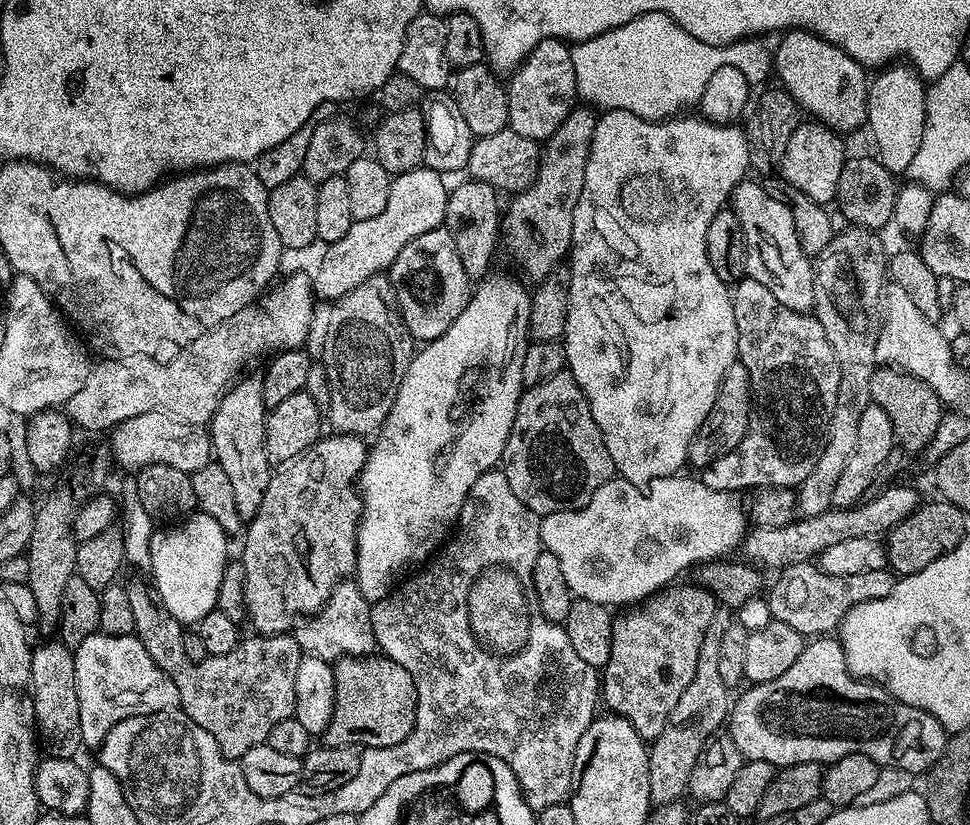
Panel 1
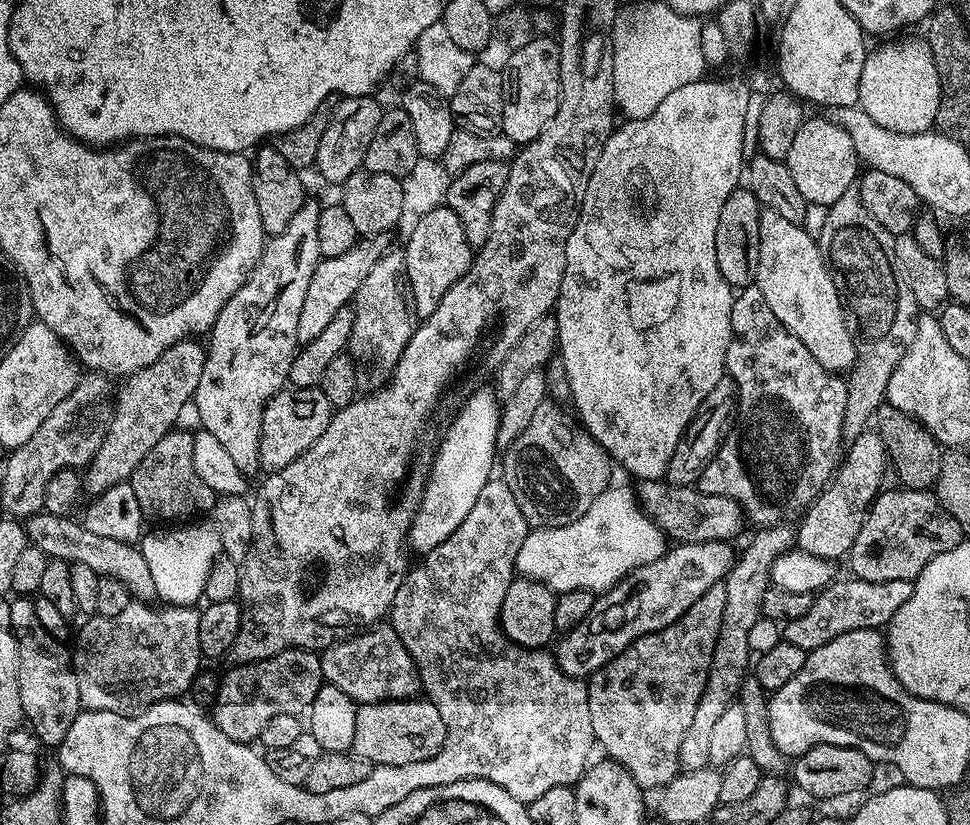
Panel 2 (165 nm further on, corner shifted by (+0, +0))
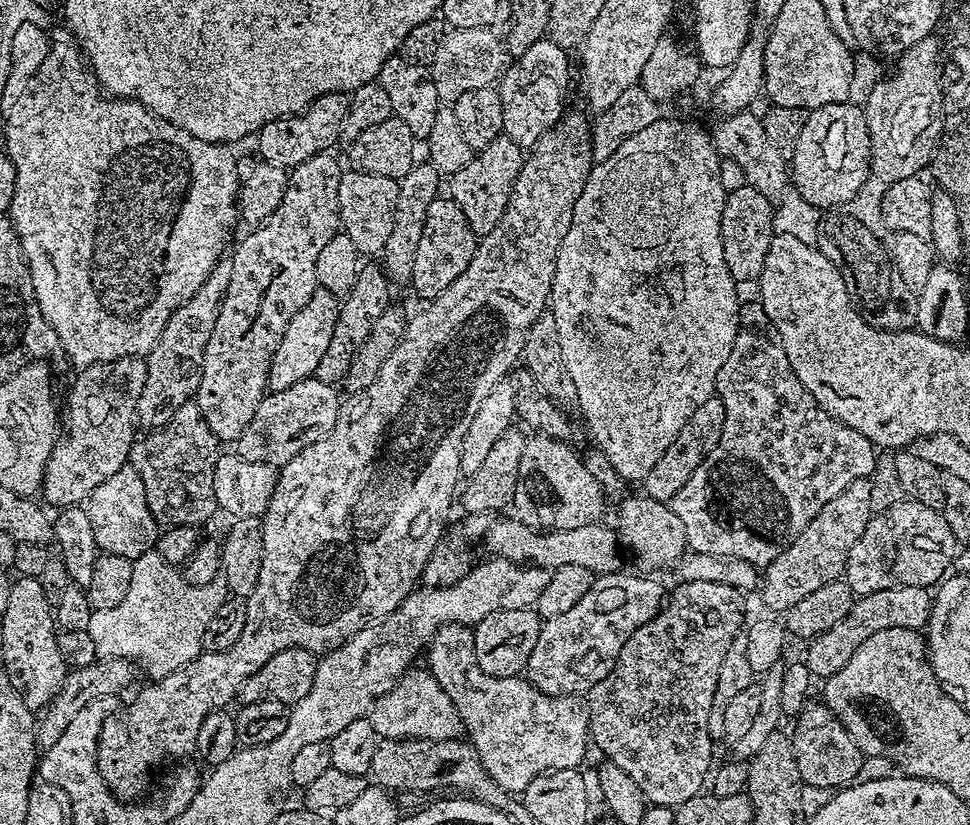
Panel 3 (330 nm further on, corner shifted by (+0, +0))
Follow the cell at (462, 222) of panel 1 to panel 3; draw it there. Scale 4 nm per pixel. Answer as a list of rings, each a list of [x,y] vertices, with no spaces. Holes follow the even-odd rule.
[[[500,135],[487,146],[479,149],[462,170],[458,170],[450,178],[451,200],[458,210],[466,214],[466,222],[470,222],[470,230],[474,230],[477,238],[490,234],[498,222],[502,222],[502,214],[506,214],[508,196],[514,190],[514,182],[522,170],[526,159],[525,149],[519,148],[510,137]]]

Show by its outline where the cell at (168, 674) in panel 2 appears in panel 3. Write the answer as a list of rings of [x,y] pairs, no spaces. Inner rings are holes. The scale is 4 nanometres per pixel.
[[[153,550],[132,561],[130,591],[126,593],[126,598],[122,598],[122,602],[114,606],[114,610],[93,612],[87,630],[94,641],[94,650],[99,659],[115,658],[136,666],[141,664],[152,678],[161,678],[169,676],[171,672],[177,672],[201,655],[206,626],[210,618],[218,614],[218,610],[229,596],[228,583],[222,578],[217,578],[206,586],[190,586],[184,581],[183,575],[169,564],[159,551]]]

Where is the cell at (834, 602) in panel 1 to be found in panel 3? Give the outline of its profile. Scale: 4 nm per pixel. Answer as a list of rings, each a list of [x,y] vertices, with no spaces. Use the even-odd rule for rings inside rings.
[[[890,586],[890,590],[878,590],[878,594],[866,594],[857,599],[853,603],[850,614],[846,614],[846,618],[842,618],[842,622],[838,622],[838,626],[830,626],[830,630],[816,636],[807,645],[806,663],[809,672],[816,678],[827,678],[838,674],[838,670],[842,670],[842,666],[846,666],[846,662],[850,662],[850,654],[854,654],[854,650],[858,650],[858,646],[862,646],[862,642],[866,642],[866,638],[878,634],[878,630],[890,630],[891,628],[923,629],[932,613],[933,599],[933,593],[922,586]]]

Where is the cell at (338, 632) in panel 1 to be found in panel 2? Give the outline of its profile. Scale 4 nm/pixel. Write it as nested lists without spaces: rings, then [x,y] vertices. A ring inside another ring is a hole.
[[[388,622],[374,624],[348,637],[347,640],[331,644],[329,648],[323,649],[320,661],[325,681],[338,686],[338,690],[342,690],[357,705],[377,704],[383,700],[406,700],[415,697],[422,688],[412,655],[408,653],[406,646],[402,646],[402,638],[398,638],[398,634]]]

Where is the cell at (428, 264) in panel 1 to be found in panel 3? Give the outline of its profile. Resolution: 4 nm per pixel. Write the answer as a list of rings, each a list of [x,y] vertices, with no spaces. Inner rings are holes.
[[[438,198],[426,210],[426,222],[422,226],[422,238],[418,241],[418,250],[414,253],[414,274],[410,285],[421,296],[421,301],[435,300],[442,290],[446,290],[452,282],[468,266],[476,253],[478,238],[474,230],[470,230],[470,222],[466,222],[466,214],[458,210],[451,198]]]

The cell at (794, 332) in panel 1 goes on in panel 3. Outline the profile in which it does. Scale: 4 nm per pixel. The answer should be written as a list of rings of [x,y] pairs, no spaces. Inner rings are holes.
[[[759,302],[740,305],[740,325],[730,358],[726,358],[722,370],[718,370],[715,395],[720,397],[726,410],[722,438],[718,438],[718,446],[714,446],[702,466],[690,474],[690,482],[674,494],[670,507],[682,520],[687,547],[691,551],[767,566],[790,546],[794,538],[798,538],[798,534],[802,534],[802,530],[806,530],[810,518],[814,518],[830,498],[838,498],[850,482],[871,477],[878,452],[865,436],[858,434],[858,430],[834,419],[826,409],[818,406],[810,390],[798,382],[790,358],[786,358],[782,334],[778,334],[774,322],[770,322]]]

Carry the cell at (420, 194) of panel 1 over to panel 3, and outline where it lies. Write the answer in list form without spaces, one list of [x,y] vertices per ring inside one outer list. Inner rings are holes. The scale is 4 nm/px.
[[[318,290],[310,298],[310,302],[306,302],[306,306],[302,306],[302,310],[298,310],[298,314],[290,318],[290,326],[286,326],[286,334],[282,334],[282,342],[278,344],[270,366],[268,388],[271,391],[282,392],[294,386],[294,382],[315,377],[318,362],[322,362],[322,354],[326,354],[330,337],[334,335],[334,322],[338,322],[340,306],[341,301],[334,293]]]

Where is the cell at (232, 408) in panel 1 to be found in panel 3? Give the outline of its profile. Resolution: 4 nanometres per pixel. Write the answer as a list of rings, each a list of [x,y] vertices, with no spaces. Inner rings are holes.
[[[321,154],[291,169],[282,206],[267,222],[251,229],[236,253],[231,253],[230,286],[218,310],[214,334],[206,342],[202,382],[194,397],[217,441],[235,442],[250,426],[250,418],[266,394],[272,359],[290,318],[318,291],[318,250],[340,228],[338,182],[342,168],[330,157]]]

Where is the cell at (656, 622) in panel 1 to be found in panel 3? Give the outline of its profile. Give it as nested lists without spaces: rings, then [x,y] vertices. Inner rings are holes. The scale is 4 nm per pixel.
[[[689,580],[677,583],[677,585],[673,592],[671,589],[670,599],[663,605],[659,615],[650,622],[646,622],[646,626],[638,626],[638,630],[634,630],[634,634],[630,634],[626,646],[622,646],[622,650],[610,670],[610,674],[606,674],[606,678],[602,678],[602,682],[598,682],[586,693],[588,734],[594,748],[604,755],[603,759],[607,763],[618,766],[618,770],[626,770],[626,774],[630,774],[630,778],[634,778],[634,783],[638,785],[638,790],[642,790],[649,805],[671,809],[684,804],[690,798],[701,795],[703,788],[700,787],[703,784],[705,787],[706,781],[709,779],[710,769],[713,767],[712,748],[704,743],[710,739],[708,719],[710,718],[710,706],[714,702],[714,690],[718,686],[718,669],[722,666],[722,658],[726,658],[726,650],[730,650],[730,642],[734,642],[734,638],[746,624],[746,621],[744,622],[746,596],[739,588],[718,582],[690,582]]]

